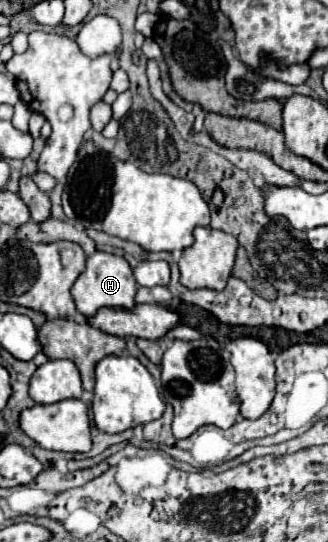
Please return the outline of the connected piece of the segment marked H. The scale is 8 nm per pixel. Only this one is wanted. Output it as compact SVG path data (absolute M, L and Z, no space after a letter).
M95 251L93 255L87 257L87 267L71 287L71 295L75 299L77 311L85 317L95 315L99 307L125 307L131 309L135 305L135 293L137 293L137 283L133 277L133 271L129 263L113 253L105 251Z

